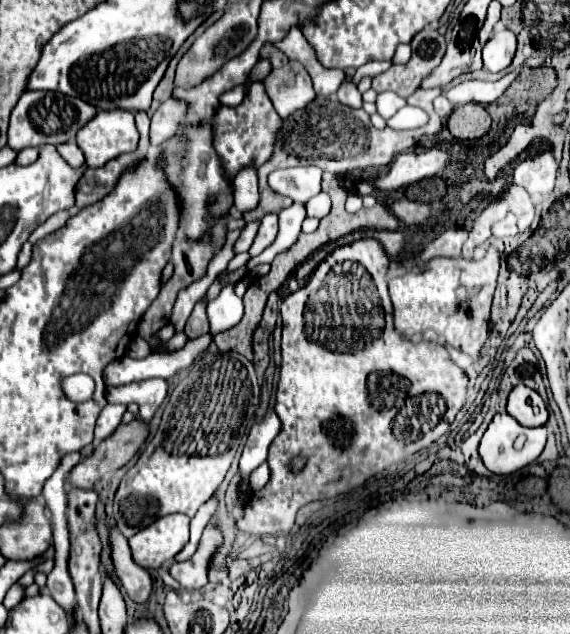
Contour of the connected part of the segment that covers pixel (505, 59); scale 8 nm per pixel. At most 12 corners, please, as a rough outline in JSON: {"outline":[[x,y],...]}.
{"outline":[[511,30],[483,46],[483,68],[505,70],[517,50]]}

